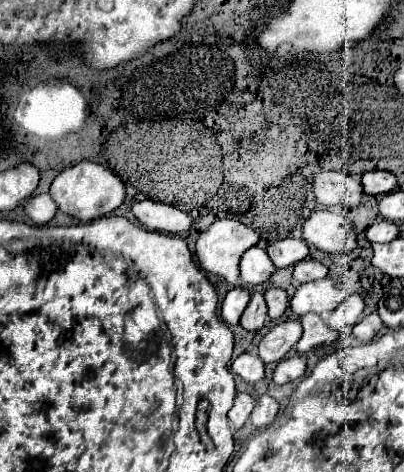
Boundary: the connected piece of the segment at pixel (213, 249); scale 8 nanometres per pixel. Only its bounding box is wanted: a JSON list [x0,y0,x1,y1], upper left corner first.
[195,219,261,287]

